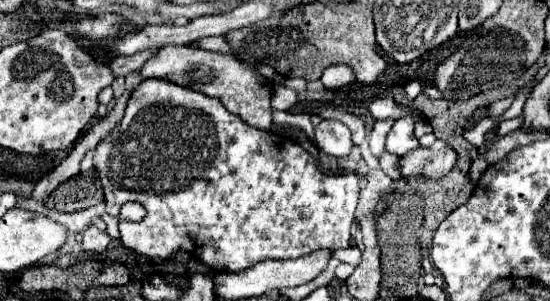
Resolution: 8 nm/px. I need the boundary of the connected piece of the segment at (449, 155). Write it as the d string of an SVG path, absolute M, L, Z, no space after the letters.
M436 140L432 146L408 152L408 156L400 156L398 168L402 176L428 176L428 178L442 178L448 174L456 164L456 152L448 148L442 140Z

